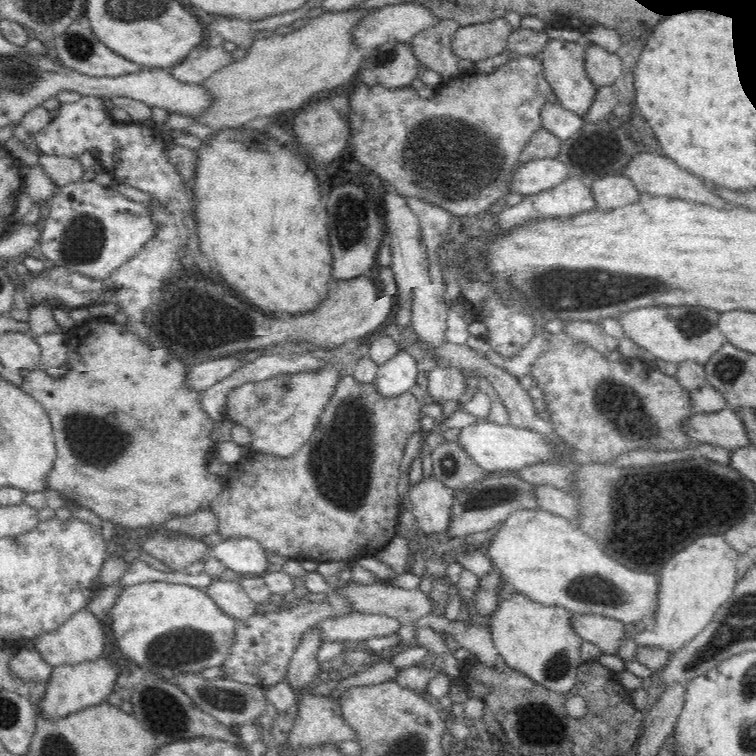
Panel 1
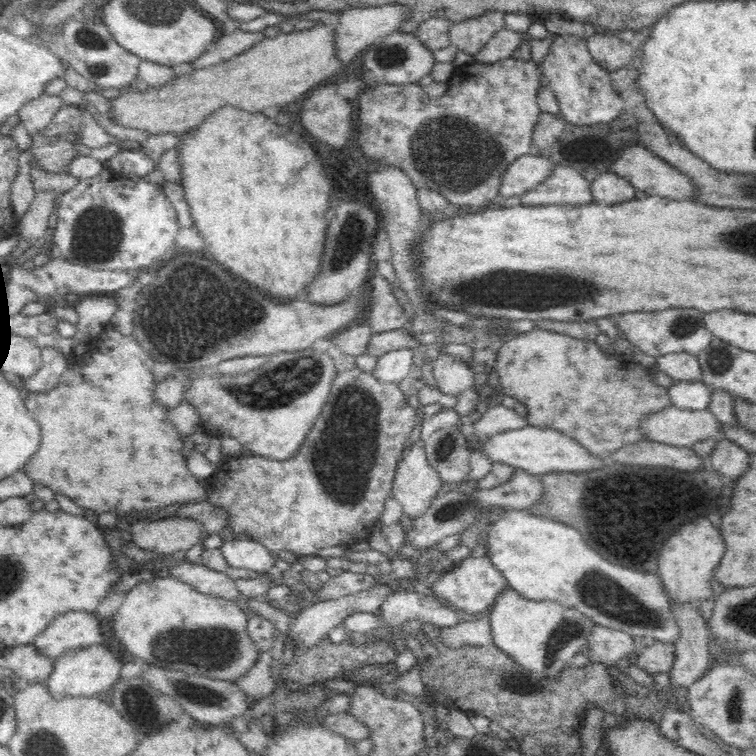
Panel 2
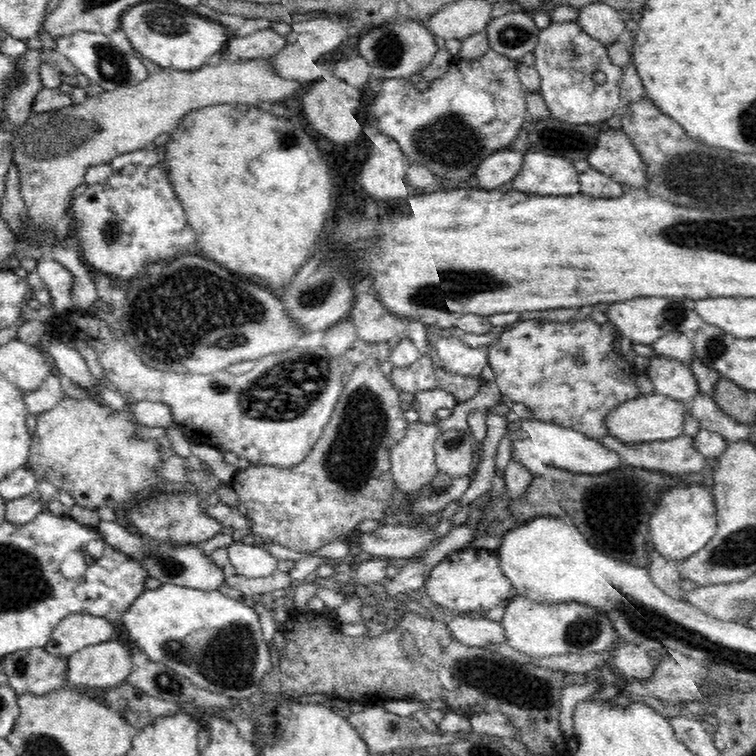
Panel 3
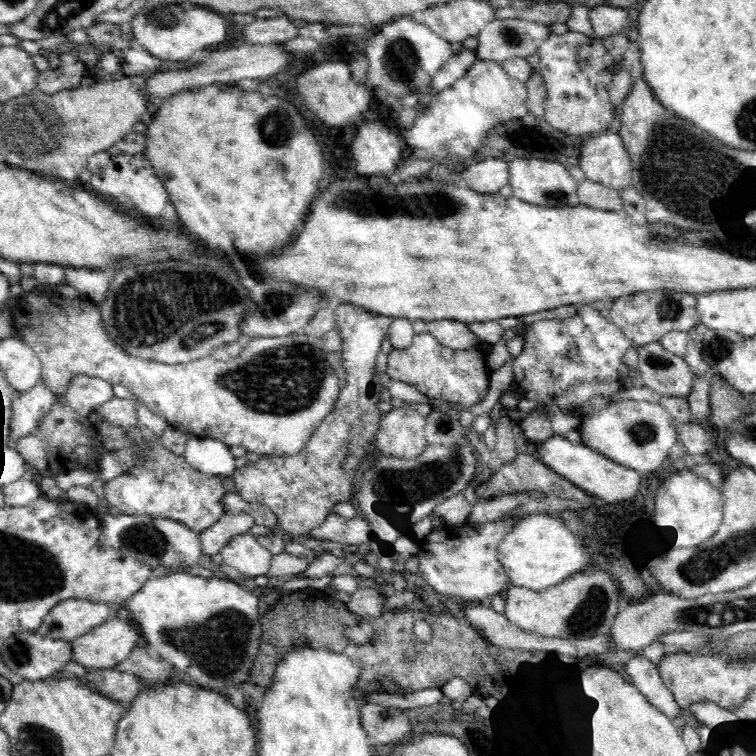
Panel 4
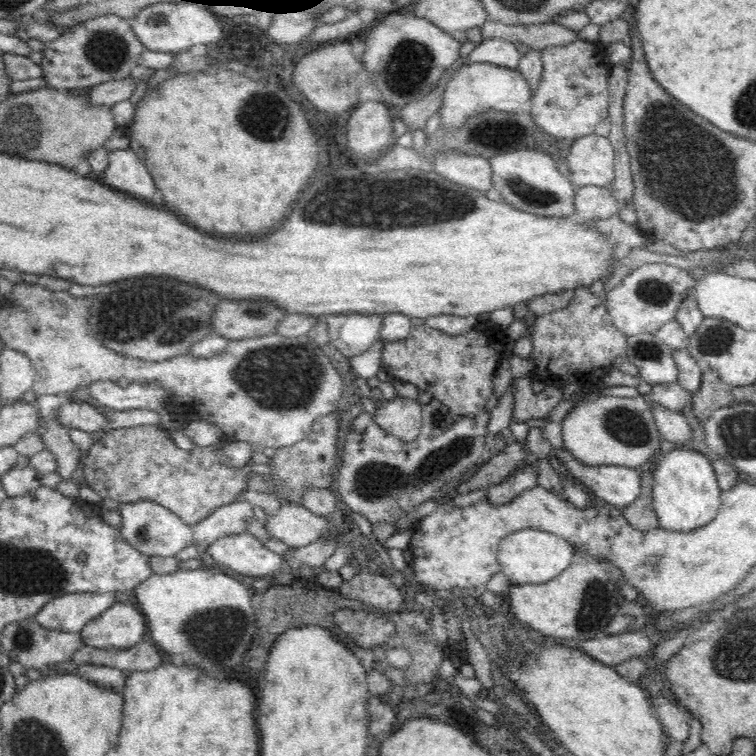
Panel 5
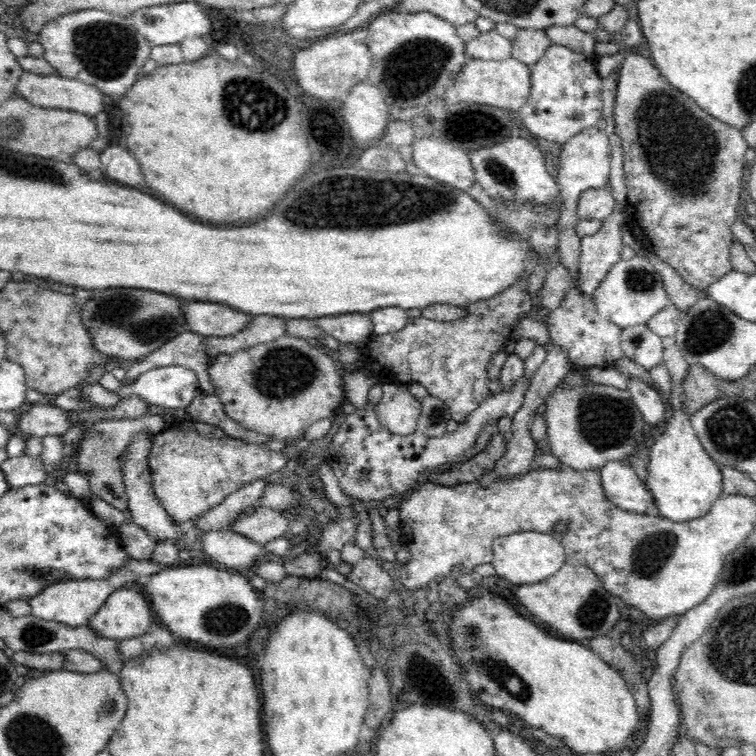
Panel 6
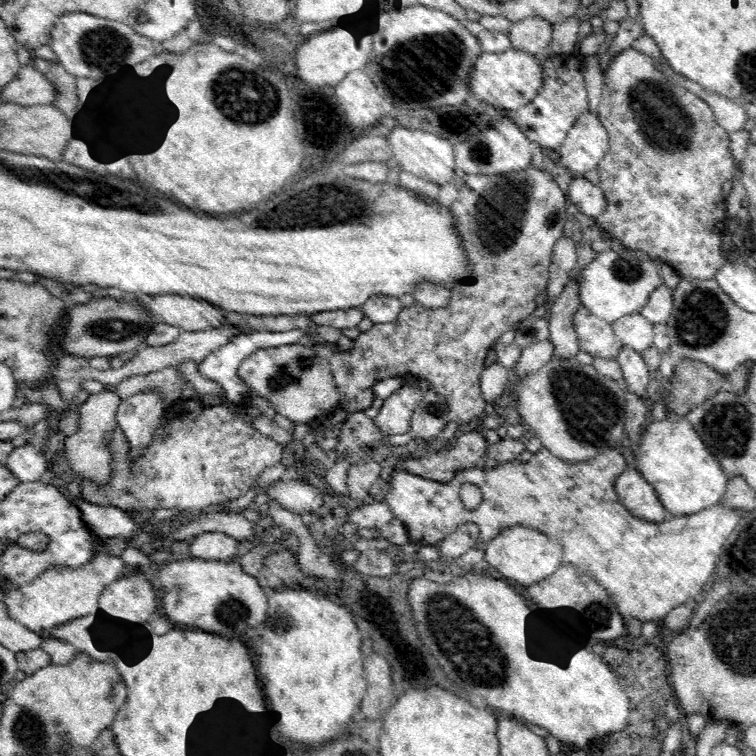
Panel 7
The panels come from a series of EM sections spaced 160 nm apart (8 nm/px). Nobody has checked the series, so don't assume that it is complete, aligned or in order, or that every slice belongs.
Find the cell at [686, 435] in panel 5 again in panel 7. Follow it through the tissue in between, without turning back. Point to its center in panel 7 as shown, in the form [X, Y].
[636, 373]

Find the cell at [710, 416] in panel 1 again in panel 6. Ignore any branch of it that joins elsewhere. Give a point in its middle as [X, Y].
[588, 427]

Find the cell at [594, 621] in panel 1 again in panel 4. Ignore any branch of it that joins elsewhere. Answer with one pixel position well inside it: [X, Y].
[644, 674]

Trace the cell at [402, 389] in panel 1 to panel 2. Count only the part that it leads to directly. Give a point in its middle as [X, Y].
[393, 367]

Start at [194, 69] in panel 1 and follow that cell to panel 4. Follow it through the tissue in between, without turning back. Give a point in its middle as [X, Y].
[273, 30]

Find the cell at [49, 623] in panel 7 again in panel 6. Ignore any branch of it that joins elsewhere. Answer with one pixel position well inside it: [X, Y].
[72, 603]

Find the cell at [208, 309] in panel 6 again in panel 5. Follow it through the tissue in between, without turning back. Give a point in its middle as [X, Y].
[234, 320]

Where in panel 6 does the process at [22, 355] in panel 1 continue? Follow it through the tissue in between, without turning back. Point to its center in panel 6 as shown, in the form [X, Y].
[5, 390]

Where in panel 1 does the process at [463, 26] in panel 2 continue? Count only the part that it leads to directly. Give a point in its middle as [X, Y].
[481, 42]

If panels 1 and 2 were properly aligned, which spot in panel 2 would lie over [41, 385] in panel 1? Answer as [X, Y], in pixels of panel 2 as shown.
[34, 386]

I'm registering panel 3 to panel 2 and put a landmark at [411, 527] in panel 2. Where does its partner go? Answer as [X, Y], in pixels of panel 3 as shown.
[416, 534]

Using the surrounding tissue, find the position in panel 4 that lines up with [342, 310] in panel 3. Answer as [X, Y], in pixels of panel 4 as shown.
[337, 303]

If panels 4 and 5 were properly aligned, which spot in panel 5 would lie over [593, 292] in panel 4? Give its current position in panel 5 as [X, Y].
[593, 292]

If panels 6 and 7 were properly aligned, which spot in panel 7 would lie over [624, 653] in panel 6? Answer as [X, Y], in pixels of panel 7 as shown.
[624, 653]

